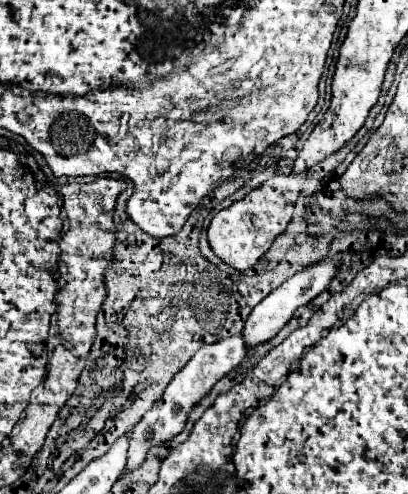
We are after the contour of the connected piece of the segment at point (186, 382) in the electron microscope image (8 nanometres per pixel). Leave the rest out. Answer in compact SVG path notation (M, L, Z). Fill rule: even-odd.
M240 334L224 338L222 342L216 342L216 344L202 346L202 350L198 350L194 354L194 358L172 378L172 382L168 384L168 388L164 390L160 400L134 426L134 432L130 434L130 446L128 446L128 464L126 464L122 476L130 474L142 466L142 462L146 460L148 448L160 446L164 442L170 442L174 436L178 436L186 426L186 420L188 420L188 414L192 412L192 408L196 404L200 404L200 400L208 396L212 386L220 378L224 378L232 368L236 368L244 356L246 356L246 344L242 342Z

